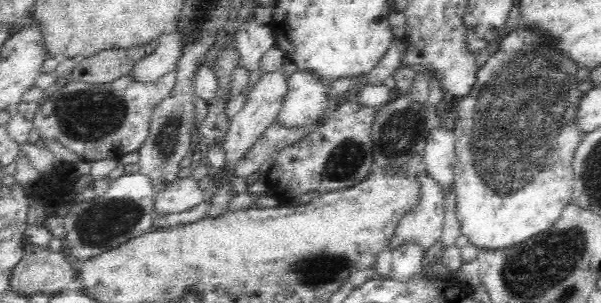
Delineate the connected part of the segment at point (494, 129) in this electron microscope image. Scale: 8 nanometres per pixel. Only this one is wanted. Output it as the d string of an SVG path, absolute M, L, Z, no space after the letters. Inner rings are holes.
M517 28L514 37L508 33L498 44L498 50L478 69L472 91L455 102L451 129L455 135L456 215L461 235L478 250L504 250L549 230L571 202L574 179L571 162L585 136L573 125L582 93L577 88L580 83L576 79L577 65L567 55L552 51L549 41L541 35Z

